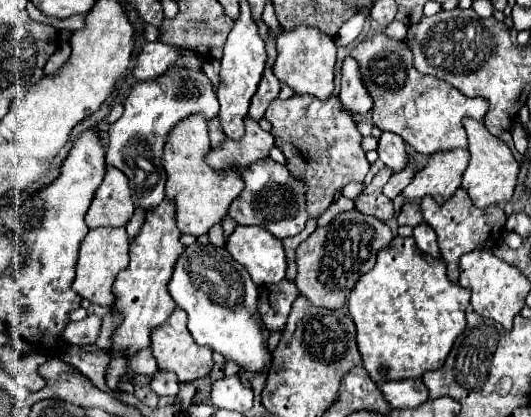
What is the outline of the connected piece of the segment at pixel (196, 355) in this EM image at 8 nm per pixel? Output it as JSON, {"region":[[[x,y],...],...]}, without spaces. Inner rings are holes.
{"region":[[[174,309],[172,315],[164,321],[164,325],[158,325],[152,329],[152,351],[158,361],[160,371],[172,371],[178,375],[178,381],[194,381],[200,377],[206,377],[214,365],[212,361],[212,349],[210,347],[200,347],[194,343],[188,327],[186,327],[186,313],[182,309]]]}

